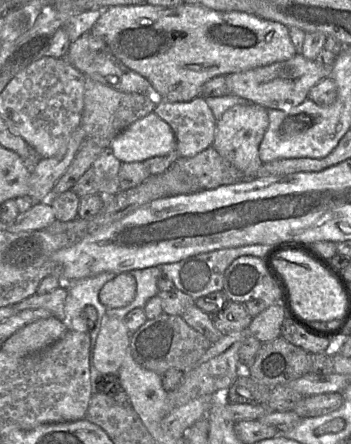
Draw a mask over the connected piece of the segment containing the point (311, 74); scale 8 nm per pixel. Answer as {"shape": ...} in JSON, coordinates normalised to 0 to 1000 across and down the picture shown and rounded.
{"shape":[[[846,119],[823,135],[786,140],[689,162],[644,169],[652,212],[701,223],[761,245],[823,245],[877,221],[880,203],[912,180],[943,169],[946,151],[877,135]]]}

